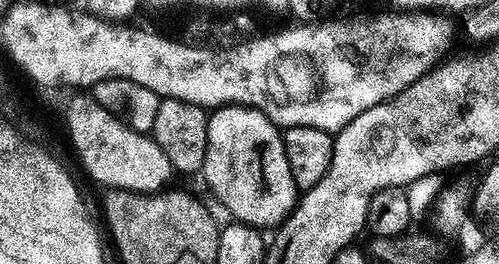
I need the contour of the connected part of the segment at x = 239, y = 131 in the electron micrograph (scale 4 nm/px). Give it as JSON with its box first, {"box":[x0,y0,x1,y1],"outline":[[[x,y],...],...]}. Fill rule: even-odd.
{"box":[202,105,298,227],"outline":[[[225,105],[223,109],[211,110],[208,118],[208,151],[207,159],[204,161],[202,177],[208,180],[209,185],[220,195],[224,200],[225,205],[232,211],[237,222],[253,227],[265,227],[264,225],[279,226],[290,216],[292,210],[298,204],[298,190],[294,183],[294,175],[290,175],[290,163],[286,159],[286,147],[284,146],[284,135],[279,125],[275,125],[269,117],[264,115],[262,111],[257,109],[247,109],[244,105]]]}

